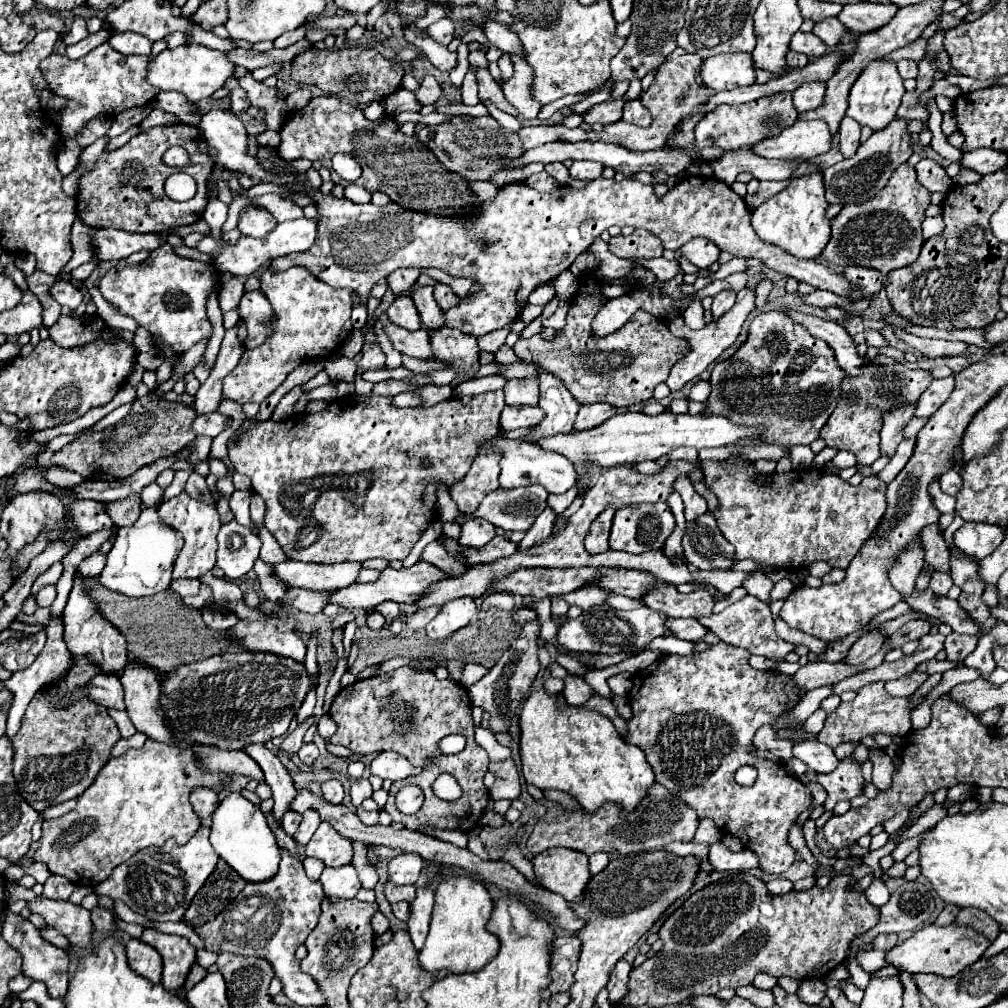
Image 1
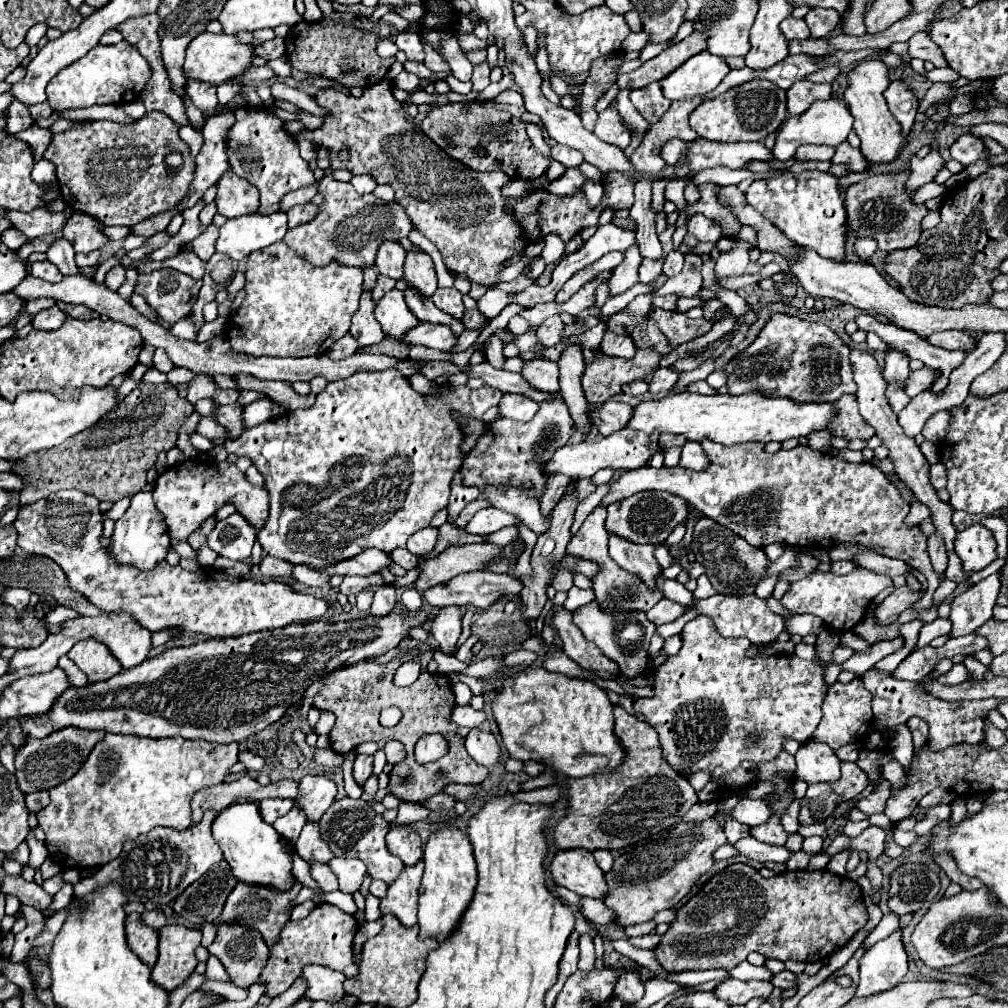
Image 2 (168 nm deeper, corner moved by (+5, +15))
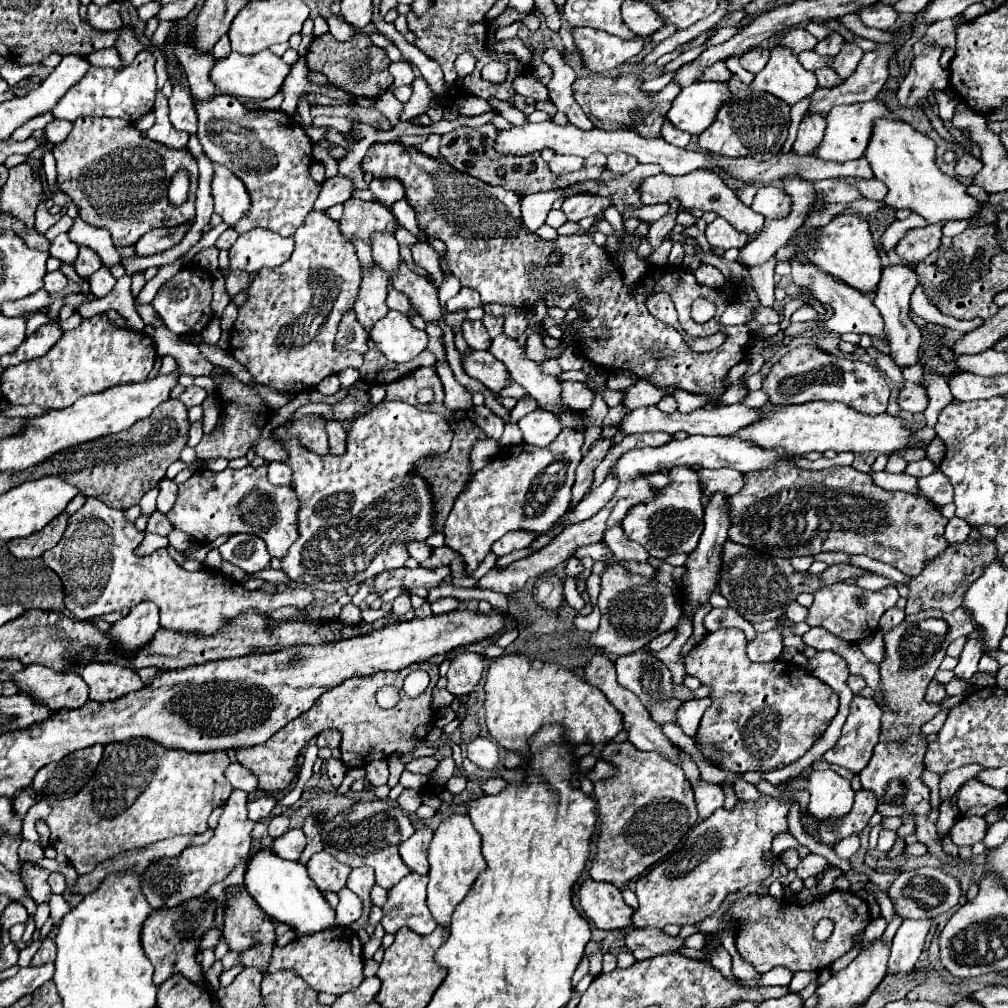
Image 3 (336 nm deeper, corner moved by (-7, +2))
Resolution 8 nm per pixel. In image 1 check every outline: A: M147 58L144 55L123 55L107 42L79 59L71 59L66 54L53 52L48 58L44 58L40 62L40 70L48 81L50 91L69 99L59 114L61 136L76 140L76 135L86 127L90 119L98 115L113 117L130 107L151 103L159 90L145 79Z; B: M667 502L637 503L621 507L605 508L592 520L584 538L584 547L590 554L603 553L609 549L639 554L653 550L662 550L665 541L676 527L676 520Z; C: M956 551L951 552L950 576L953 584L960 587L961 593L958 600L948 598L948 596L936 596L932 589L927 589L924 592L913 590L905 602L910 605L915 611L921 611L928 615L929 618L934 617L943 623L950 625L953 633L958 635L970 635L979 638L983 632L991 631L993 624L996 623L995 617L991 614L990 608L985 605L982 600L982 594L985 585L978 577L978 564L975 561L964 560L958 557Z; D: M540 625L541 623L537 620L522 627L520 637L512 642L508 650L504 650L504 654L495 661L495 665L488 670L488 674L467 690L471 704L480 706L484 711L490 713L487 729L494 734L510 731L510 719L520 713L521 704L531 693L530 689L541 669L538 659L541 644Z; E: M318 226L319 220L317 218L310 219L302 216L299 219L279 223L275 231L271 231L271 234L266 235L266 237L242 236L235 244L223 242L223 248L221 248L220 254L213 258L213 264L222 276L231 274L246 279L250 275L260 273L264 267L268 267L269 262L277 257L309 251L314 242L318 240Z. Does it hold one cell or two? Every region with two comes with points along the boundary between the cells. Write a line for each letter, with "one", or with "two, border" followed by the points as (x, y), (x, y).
A: one
B: two, border (617, 509), (610, 525), (608, 536), (609, 548)
C: two, border (958, 600), (957, 602), (978, 621), (983, 631)
D: one
E: one

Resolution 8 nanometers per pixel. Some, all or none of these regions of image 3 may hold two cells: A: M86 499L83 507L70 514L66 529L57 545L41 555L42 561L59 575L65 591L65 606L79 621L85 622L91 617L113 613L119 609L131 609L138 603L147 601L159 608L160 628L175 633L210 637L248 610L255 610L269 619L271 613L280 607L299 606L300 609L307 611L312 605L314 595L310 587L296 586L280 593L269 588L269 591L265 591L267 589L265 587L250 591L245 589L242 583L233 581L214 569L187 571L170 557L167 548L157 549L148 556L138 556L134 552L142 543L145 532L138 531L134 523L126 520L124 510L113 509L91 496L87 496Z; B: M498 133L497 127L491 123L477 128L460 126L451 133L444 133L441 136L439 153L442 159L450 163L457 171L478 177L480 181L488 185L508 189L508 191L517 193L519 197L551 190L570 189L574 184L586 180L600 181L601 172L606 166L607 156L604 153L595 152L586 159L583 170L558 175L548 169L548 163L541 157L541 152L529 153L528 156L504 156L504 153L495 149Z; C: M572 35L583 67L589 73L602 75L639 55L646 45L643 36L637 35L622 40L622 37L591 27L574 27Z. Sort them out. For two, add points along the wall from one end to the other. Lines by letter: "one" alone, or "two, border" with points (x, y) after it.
A: one
B: one
C: one

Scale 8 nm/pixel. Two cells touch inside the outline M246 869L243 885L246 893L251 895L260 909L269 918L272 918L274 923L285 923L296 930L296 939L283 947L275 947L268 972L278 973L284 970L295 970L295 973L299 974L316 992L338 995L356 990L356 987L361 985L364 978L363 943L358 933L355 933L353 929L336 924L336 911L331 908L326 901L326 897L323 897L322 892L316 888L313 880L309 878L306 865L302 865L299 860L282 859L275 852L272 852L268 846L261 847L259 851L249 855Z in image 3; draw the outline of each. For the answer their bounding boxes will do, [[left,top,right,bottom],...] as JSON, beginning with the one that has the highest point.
[[243,846,336,936],[269,924,364,994]]

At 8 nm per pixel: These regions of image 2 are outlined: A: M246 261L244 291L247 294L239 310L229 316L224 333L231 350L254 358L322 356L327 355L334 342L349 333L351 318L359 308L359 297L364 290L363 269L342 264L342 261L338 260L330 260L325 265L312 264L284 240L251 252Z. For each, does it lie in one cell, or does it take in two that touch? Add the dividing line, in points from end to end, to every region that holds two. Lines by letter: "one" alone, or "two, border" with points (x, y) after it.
A: one

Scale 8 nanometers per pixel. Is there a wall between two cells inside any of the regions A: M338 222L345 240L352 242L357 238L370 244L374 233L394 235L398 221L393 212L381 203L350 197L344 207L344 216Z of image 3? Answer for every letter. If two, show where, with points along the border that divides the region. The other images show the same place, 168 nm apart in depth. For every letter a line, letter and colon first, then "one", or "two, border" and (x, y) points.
A: one

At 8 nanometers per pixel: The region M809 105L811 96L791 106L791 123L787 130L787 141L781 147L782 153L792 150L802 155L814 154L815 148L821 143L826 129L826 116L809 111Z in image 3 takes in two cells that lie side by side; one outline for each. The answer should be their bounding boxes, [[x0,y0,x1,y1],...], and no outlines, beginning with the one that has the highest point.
[[781,96,811,153],[792,110,826,155]]

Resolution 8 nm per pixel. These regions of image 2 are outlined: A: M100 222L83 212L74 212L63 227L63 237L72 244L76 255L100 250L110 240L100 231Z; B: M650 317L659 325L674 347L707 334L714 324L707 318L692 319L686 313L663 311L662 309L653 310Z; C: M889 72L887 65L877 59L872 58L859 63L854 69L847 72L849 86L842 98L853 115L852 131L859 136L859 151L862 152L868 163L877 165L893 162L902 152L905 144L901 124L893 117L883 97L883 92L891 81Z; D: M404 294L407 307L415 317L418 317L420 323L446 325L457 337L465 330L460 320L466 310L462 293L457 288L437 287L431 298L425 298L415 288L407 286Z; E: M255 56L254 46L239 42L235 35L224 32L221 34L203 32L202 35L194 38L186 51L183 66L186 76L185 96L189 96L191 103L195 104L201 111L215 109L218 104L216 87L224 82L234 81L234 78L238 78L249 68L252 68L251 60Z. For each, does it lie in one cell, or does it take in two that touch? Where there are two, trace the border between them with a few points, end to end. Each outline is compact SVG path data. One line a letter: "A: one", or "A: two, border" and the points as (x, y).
A: one
B: one
C: one
D: two, border (429, 299), (444, 310), (459, 321)
E: two, border (186, 77), (206, 81), (215, 87)

